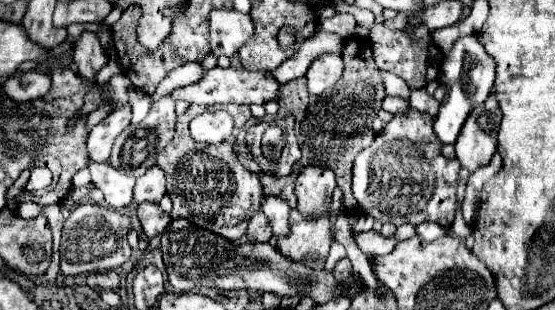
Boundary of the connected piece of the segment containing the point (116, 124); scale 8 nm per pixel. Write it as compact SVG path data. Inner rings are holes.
M124 104L120 108L116 108L110 116L106 116L100 124L96 124L92 128L92 132L88 134L88 156L94 162L106 162L110 158L110 150L112 144L116 140L116 136L130 126L132 120L132 108L130 104Z

